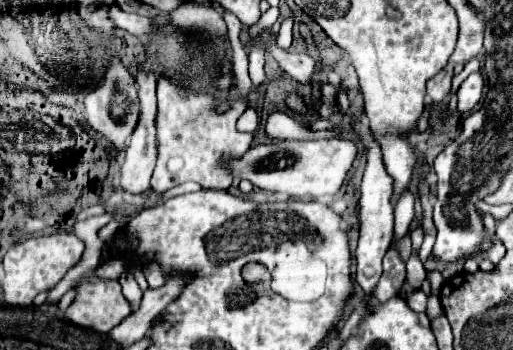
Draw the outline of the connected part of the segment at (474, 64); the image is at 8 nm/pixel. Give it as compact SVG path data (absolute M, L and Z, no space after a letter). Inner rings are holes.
M477 58L471 59L464 67L464 69L452 79L452 88L447 97L447 101L453 96L457 91L461 83L472 73L480 71L482 68L481 62Z

